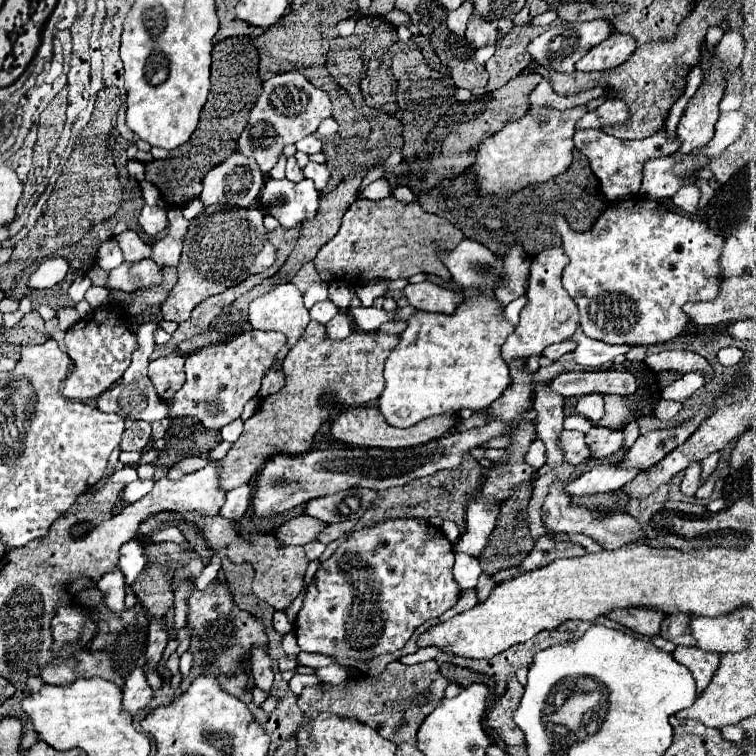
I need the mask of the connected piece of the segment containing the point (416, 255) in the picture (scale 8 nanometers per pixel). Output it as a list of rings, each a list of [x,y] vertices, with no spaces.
[[[395,197],[383,201],[357,199],[347,213],[343,215],[343,223],[337,235],[321,247],[315,257],[315,269],[327,271],[339,281],[351,281],[353,285],[365,285],[371,279],[409,279],[415,273],[435,273],[443,279],[449,279],[447,267],[435,257],[433,241],[439,239],[443,247],[455,247],[461,241],[463,233],[455,229],[445,219],[425,213],[417,201],[405,205]]]

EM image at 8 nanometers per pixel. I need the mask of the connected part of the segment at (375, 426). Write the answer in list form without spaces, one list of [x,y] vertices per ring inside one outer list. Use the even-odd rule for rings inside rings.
[[[351,407],[351,409],[343,409],[333,417],[333,425],[331,425],[331,433],[333,437],[337,437],[343,443],[355,445],[355,447],[381,447],[381,449],[401,449],[401,447],[415,447],[421,443],[427,443],[435,437],[441,437],[447,433],[447,429],[455,425],[455,415],[439,415],[439,417],[429,417],[419,421],[413,427],[407,429],[399,429],[399,427],[391,427],[387,425],[387,421],[383,421],[383,415],[375,409],[375,407]]]

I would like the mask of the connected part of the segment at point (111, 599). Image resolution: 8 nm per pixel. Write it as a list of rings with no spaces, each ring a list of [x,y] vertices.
[[[111,571],[101,581],[97,583],[97,589],[103,593],[103,605],[111,613],[119,613],[125,609],[123,599],[125,599],[125,581],[119,571]]]

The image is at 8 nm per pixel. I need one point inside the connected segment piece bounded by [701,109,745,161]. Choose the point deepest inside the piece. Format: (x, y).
(730, 126)

